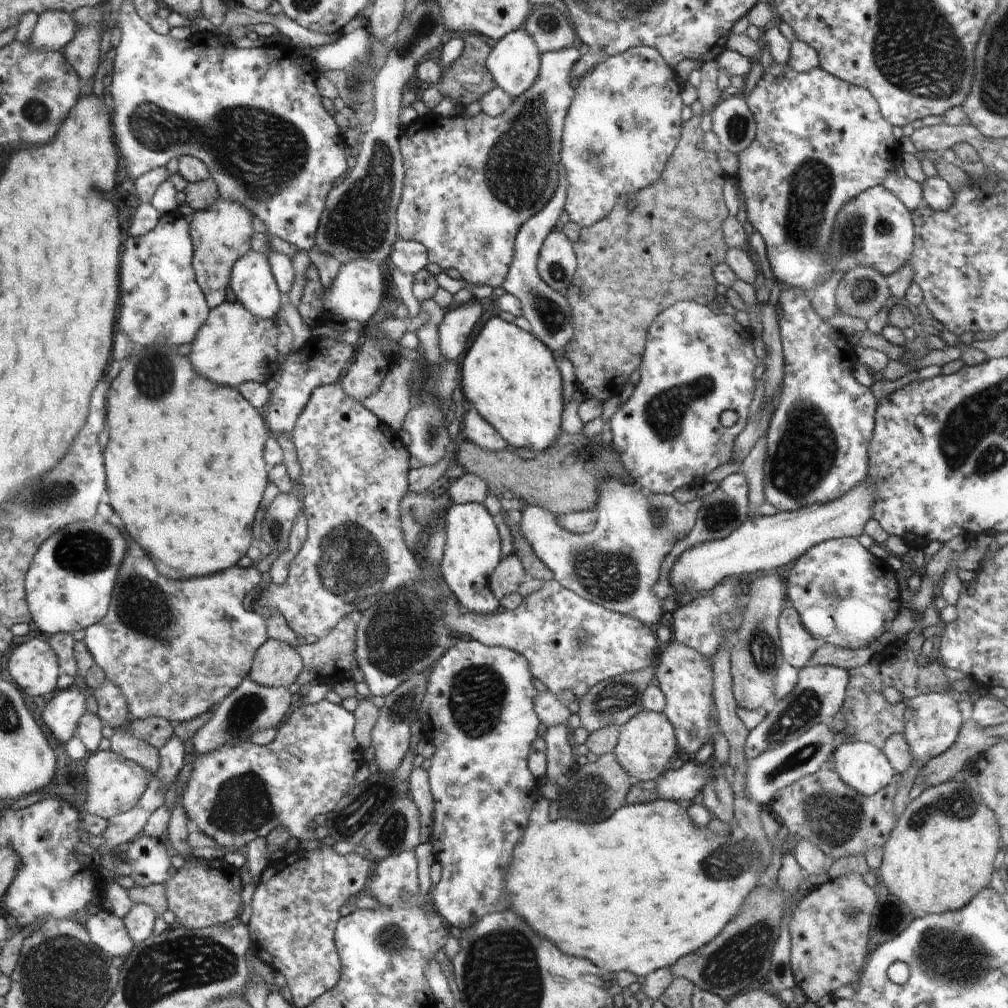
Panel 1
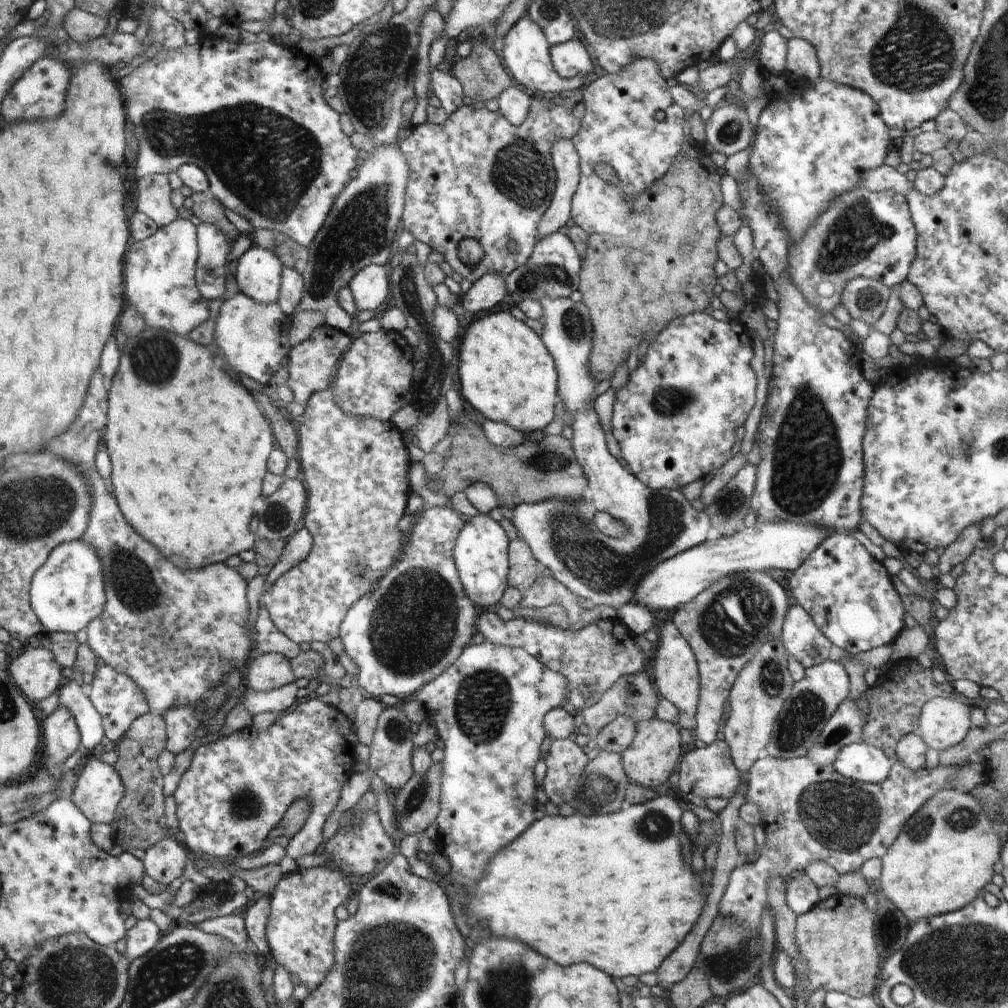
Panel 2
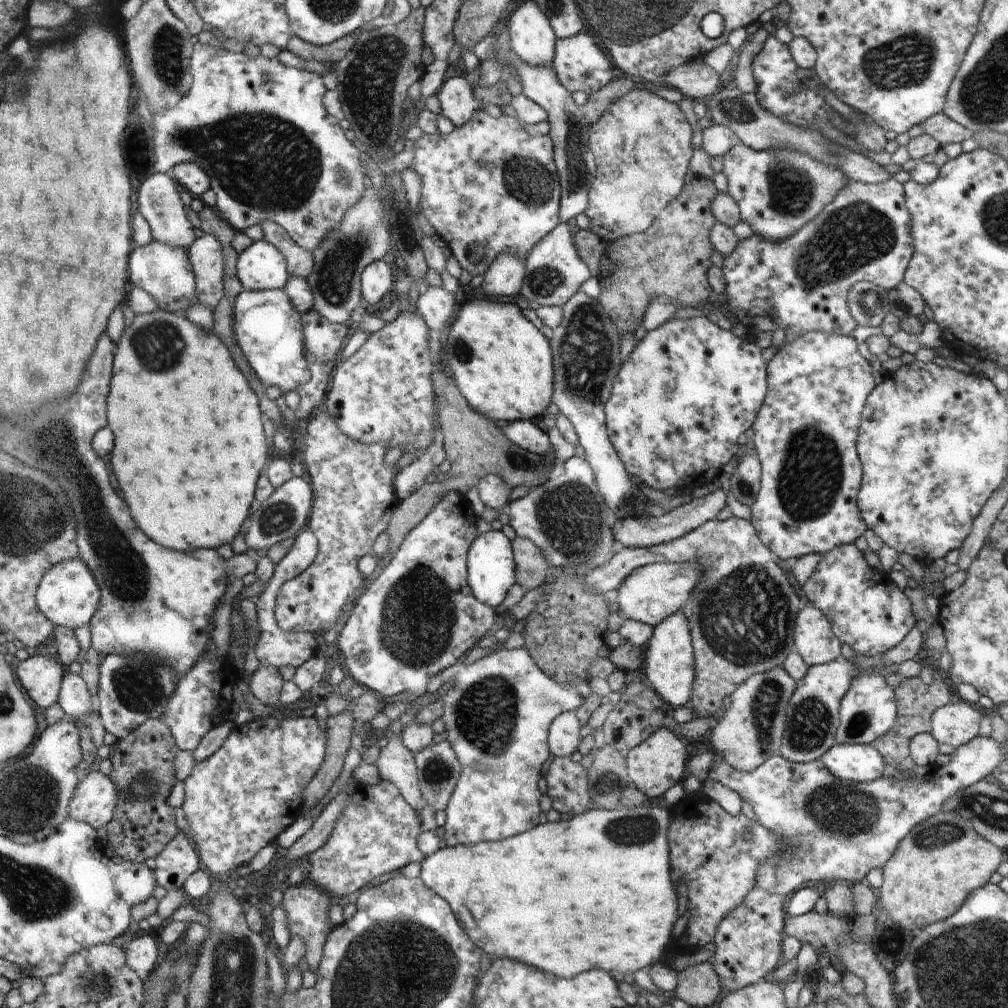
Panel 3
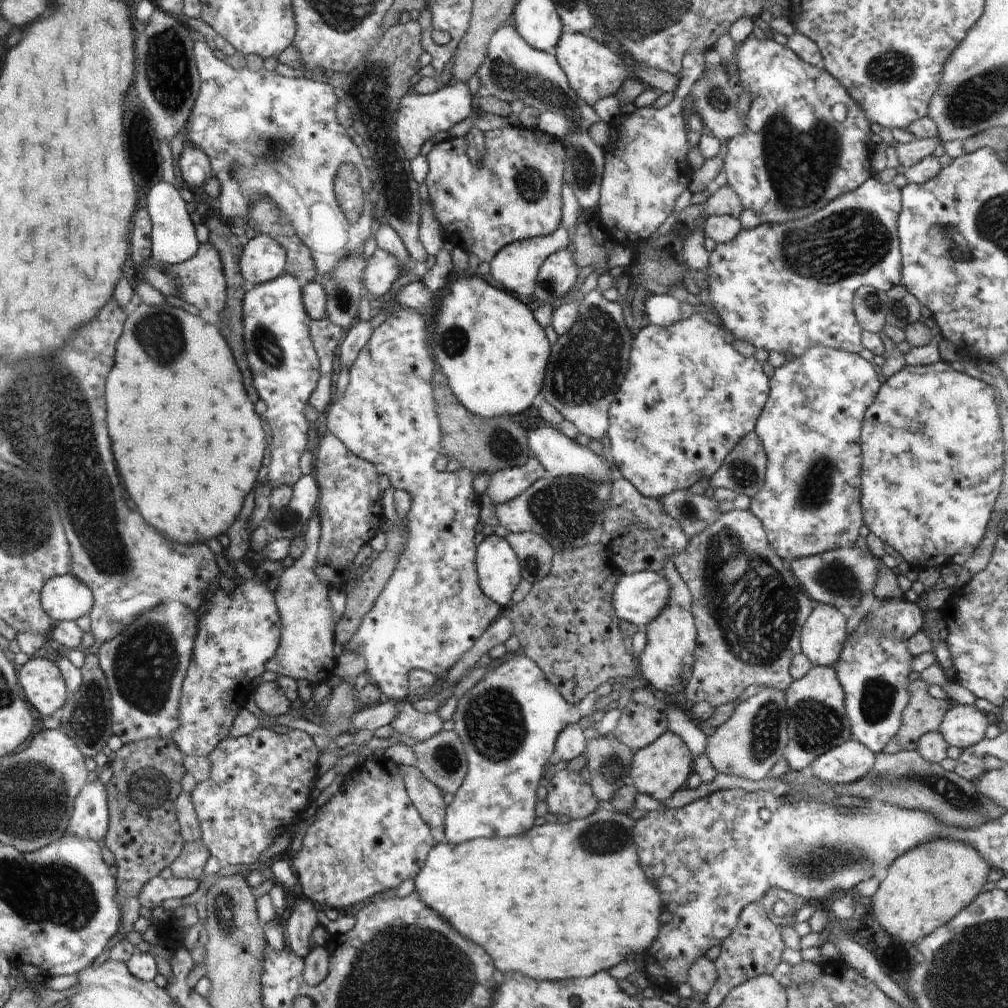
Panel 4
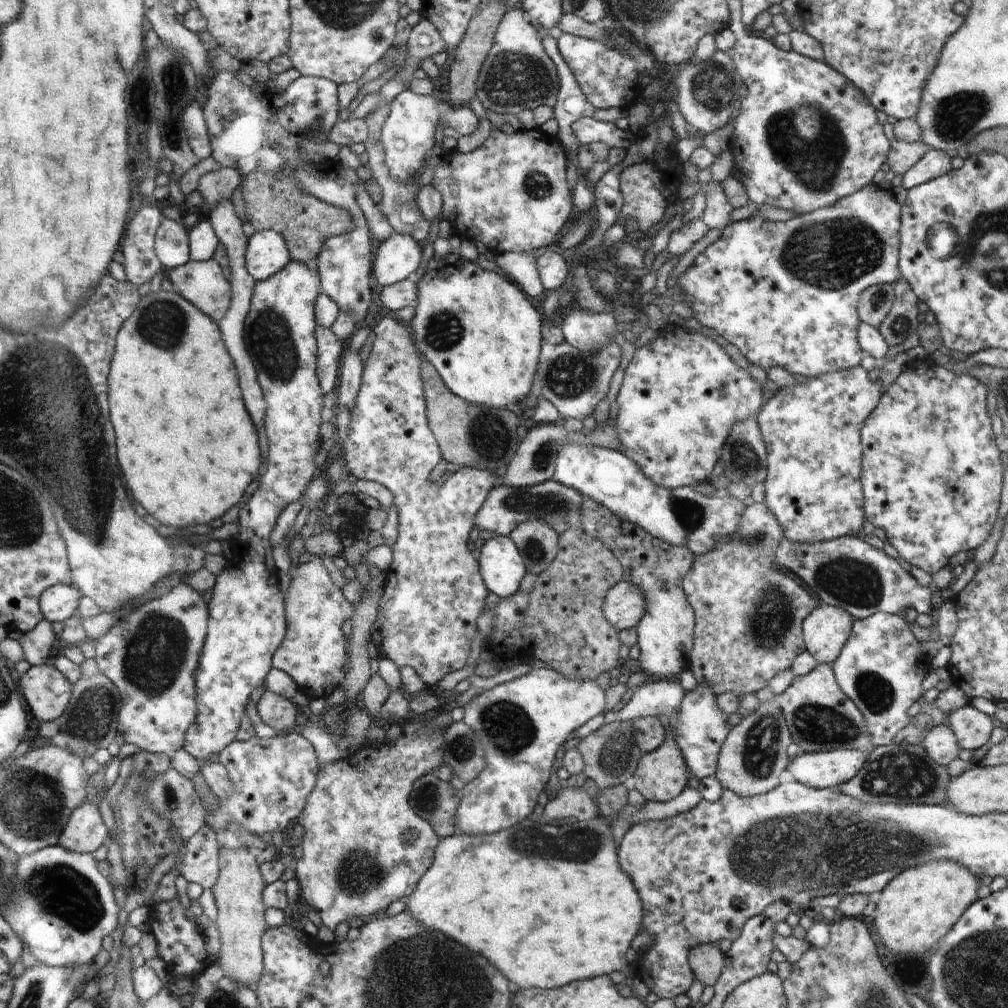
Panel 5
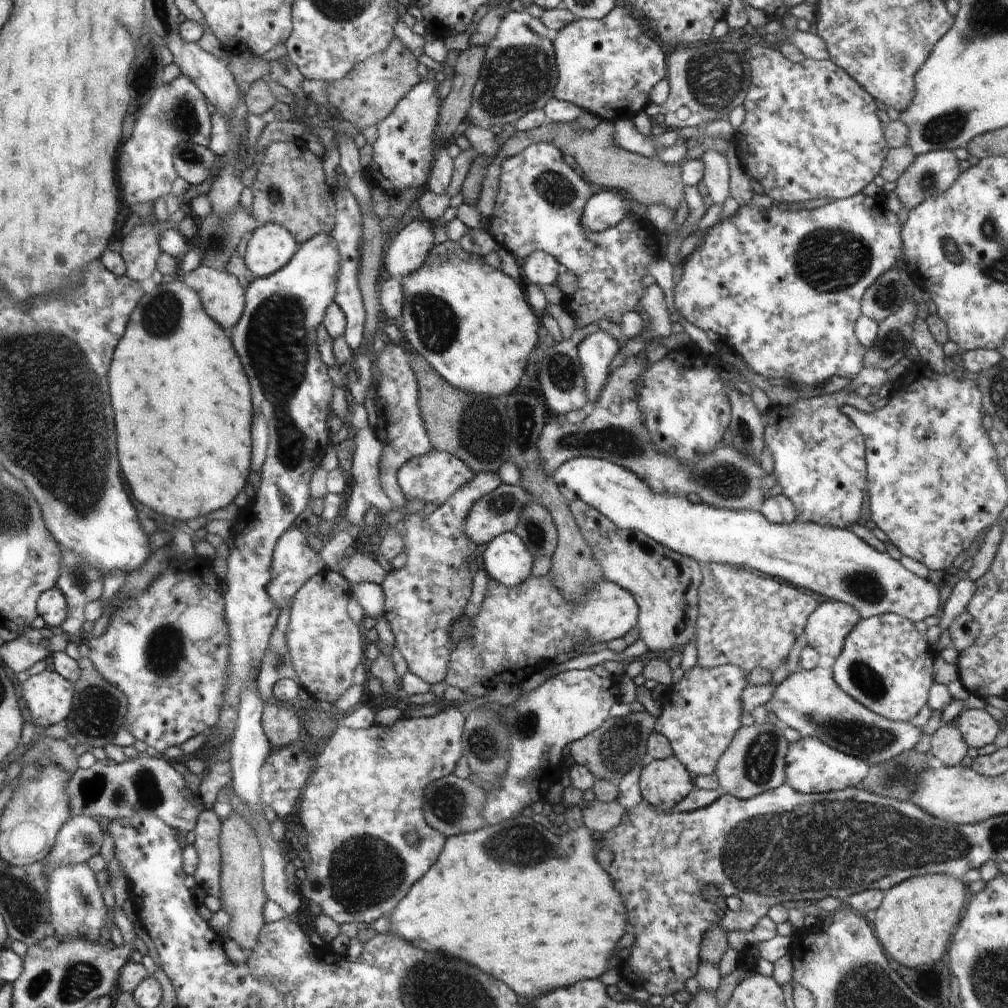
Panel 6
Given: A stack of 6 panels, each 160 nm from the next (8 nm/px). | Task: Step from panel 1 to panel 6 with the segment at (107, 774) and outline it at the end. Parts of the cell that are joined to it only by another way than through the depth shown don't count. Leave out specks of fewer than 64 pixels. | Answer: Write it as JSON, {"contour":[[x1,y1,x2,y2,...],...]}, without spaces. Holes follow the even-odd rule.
{"contour":[[80,816,60,832,51,858,54,862,64,862,66,866,90,864,102,852,106,828,104,822,88,816]]}

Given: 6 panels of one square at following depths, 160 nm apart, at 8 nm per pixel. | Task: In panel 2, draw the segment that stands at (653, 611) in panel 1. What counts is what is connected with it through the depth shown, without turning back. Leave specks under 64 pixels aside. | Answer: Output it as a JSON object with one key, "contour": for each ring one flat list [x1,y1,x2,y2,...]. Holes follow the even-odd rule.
{"contour":[[580,290,572,292,568,299,551,299,543,298,539,299,538,302,543,306,543,317,540,322,543,324,543,332,541,338,543,342,546,342,548,350,554,356,556,370,559,371,559,393,560,398,563,402,563,408,565,409,565,418,570,419,570,428,572,429,573,437,571,438,572,446,574,446,575,454,578,456,579,465,583,467,585,473,587,474,588,484,590,488,590,494,584,499,573,500,572,497,566,499,552,499,551,501,546,502,537,502,537,503,520,503,518,506,513,508,513,516,511,522,516,527,519,538,524,539,524,542,528,543,528,546,531,547,531,550,534,552,535,557,540,562,540,565,544,568,550,570,551,575,558,581,560,584,563,584,584,600,588,600,588,606,612,606,612,608,618,608,624,606,626,603,634,602,636,588,640,586,640,582,644,581,644,578,650,574,651,570,655,568,656,565,662,564,664,561,669,558,675,557,678,553,683,553,687,551,688,548,698,546,706,542,708,536,710,536,711,530,711,518,706,514,704,509,696,510,691,506,690,501,684,497,681,489,668,490,668,489,653,489,647,484,642,484,639,478,634,478,632,474,628,474,620,462,608,452,606,448,606,440,604,440,604,432,602,432,602,426,598,422,598,416,594,412,594,398,596,398,596,385,598,384,597,380,594,378,593,370,591,369,591,354,593,349,593,337,595,342,595,334,593,333,593,324,591,318,589,317,588,307,582,302,583,296],[602,511,610,514,610,516,616,517,616,520,620,520,627,526,627,534,622,538,614,538,605,535,602,531,599,531,595,526,594,517,595,512]]}

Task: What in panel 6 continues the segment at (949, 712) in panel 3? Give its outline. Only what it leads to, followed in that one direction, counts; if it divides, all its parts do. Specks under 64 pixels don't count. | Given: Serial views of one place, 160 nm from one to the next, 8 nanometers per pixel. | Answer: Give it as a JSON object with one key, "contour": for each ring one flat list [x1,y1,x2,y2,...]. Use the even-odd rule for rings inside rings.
{"contour":[[964,709,956,718,955,724,966,745,979,749,995,742,1000,728,996,720,984,710]]}

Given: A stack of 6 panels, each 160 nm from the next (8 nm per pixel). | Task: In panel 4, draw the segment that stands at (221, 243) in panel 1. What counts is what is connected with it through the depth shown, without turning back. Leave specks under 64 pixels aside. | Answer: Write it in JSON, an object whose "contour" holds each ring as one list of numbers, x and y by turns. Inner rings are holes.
{"contour":[[212,243,200,244,196,254,186,262,171,264,169,268,179,286,179,297,198,310,212,310,220,314,227,306,227,284,220,256]]}

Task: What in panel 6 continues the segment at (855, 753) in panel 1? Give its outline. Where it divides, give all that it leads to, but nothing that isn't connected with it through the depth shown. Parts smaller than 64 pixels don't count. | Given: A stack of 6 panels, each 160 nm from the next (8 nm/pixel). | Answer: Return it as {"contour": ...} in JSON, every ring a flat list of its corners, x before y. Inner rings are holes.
{"contour":[[801,738,790,745,786,757,786,774,790,787,800,793,828,793,858,787,860,780,866,777,868,766,860,758,838,751,818,738]]}

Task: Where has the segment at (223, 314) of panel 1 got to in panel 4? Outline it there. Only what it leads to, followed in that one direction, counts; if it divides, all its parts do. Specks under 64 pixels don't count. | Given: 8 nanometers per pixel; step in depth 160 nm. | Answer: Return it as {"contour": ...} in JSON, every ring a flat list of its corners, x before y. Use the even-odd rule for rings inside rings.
{"contour":[[284,272,282,276,259,285,248,286,243,298,243,332,248,364,254,374,254,388,260,399,266,403,265,420,269,424,269,436,272,437,268,466,267,485,272,489,282,485,293,487,300,478,300,456,306,450,306,432,308,421,304,408,308,398,316,388,319,379,319,358,312,344,310,334,311,317,303,303,303,286,293,274]]}

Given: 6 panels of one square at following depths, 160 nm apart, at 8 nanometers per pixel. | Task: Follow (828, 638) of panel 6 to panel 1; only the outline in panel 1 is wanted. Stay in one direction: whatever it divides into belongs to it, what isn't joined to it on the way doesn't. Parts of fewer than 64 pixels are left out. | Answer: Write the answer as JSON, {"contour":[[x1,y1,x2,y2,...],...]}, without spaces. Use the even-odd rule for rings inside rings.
{"contour":[[786,606,779,618,779,640,783,662,796,670,809,666,820,646,819,641,803,626,802,616,792,606]]}

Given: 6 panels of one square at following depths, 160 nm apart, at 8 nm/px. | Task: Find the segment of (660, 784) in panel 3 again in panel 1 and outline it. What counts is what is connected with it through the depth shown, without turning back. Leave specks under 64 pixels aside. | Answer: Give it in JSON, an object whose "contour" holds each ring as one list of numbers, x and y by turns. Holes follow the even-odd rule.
{"contour":[[643,709,639,714,619,728,618,742,612,753,624,768,637,781,653,781,666,770,668,760,676,752,675,730,670,720,662,712,651,712]]}

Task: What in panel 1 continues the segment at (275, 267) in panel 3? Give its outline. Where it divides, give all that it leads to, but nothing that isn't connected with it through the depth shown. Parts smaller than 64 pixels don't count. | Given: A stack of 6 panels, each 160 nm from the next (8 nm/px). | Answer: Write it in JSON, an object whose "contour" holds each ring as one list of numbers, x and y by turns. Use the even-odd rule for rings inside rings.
{"contour":[[244,254,232,270,232,291,256,318,274,319,280,310,281,292,267,255]]}

